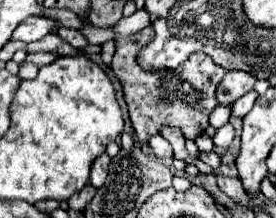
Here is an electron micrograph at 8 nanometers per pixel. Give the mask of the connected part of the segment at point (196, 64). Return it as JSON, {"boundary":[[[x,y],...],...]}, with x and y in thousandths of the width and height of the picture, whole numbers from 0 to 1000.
{"boundary":[[[551,119],[507,138],[478,165],[420,165],[420,248],[406,275],[406,321],[442,394],[449,459],[464,477],[471,550],[493,596],[507,651],[529,651],[551,615],[572,615],[587,578],[638,578],[659,615],[688,642],[725,624],[754,578],[754,523],[783,495],[775,404],[804,367],[819,321],[775,303],[768,266],[739,239],[703,239],[688,266],[659,284],[652,312],[630,321],[580,321],[580,330],[529,330],[493,294],[493,248],[543,193],[558,138]]]}

